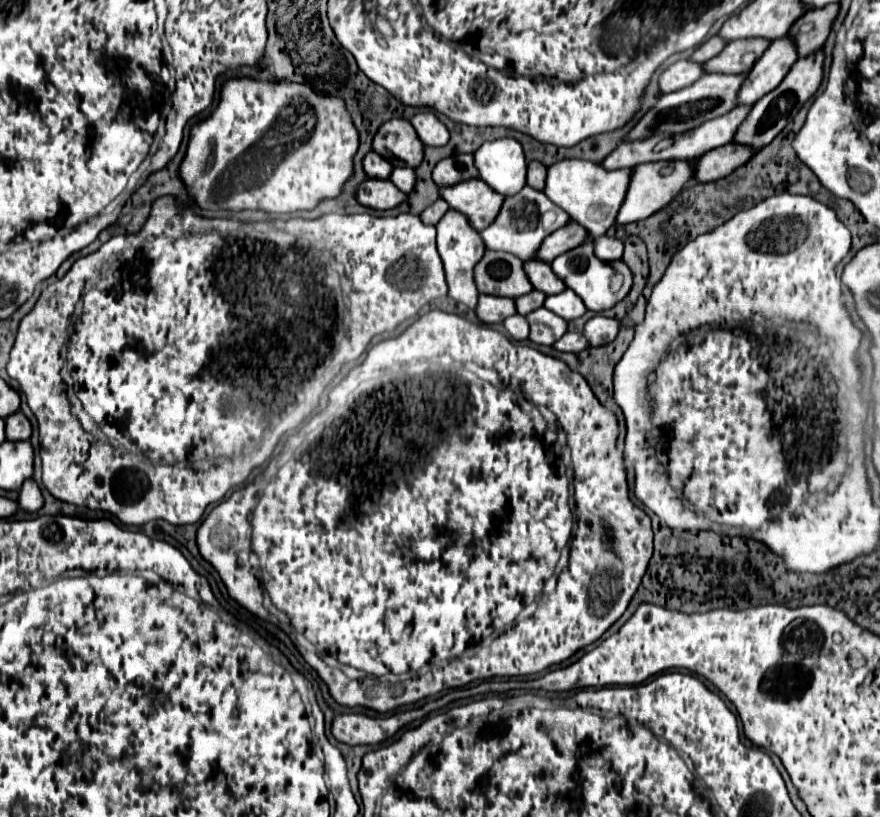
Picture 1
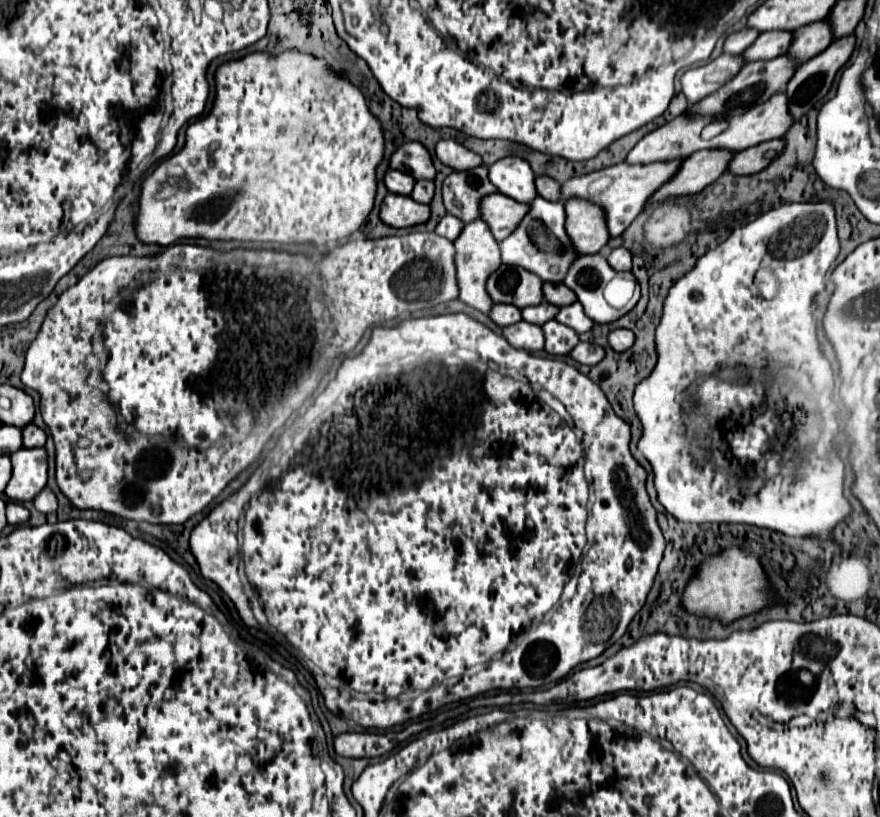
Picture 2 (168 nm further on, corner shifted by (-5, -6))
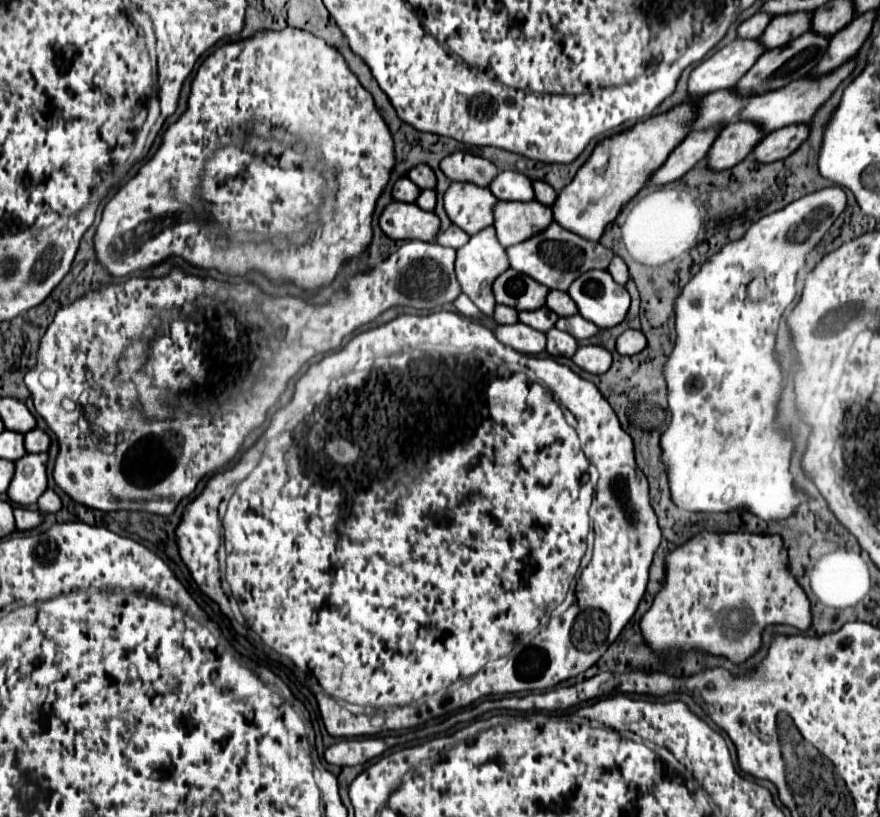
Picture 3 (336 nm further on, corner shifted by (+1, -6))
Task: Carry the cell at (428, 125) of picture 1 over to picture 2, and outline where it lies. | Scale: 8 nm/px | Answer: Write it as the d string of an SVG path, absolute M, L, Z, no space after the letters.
M439 140L435 144L435 154L445 166L453 170L471 170L475 166L481 166L481 156L457 144L455 140Z

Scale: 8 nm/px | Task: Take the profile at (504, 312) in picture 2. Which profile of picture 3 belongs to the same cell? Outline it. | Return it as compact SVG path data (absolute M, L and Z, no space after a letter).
M497 306L493 318L497 320L497 324L517 324L517 310L509 306Z

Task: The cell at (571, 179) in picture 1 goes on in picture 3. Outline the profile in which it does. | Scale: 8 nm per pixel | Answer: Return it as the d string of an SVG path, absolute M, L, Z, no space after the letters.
M691 132L667 158L667 162L651 176L649 184L667 184L679 180L685 172L689 172L697 162L701 162L719 132Z

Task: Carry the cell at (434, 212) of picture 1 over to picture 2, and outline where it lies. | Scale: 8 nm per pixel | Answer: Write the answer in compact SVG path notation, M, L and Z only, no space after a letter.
M445 214L445 216L441 218L441 222L437 224L435 232L437 232L439 236L445 236L445 238L453 240L453 238L461 232L461 228L463 228L463 222L461 222L461 220L457 220L453 214Z

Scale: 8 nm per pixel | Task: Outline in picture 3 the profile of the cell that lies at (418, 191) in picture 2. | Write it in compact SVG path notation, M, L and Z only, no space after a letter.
M423 190L421 196L417 198L417 206L423 210L433 210L435 202L437 202L437 194L433 190Z

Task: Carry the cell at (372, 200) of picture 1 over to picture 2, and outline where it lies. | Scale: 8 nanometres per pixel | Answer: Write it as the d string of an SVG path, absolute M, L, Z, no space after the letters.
M389 192L383 200L383 204L381 204L379 216L387 226L407 228L407 226L425 222L429 218L429 206L427 204L417 204L409 196Z

